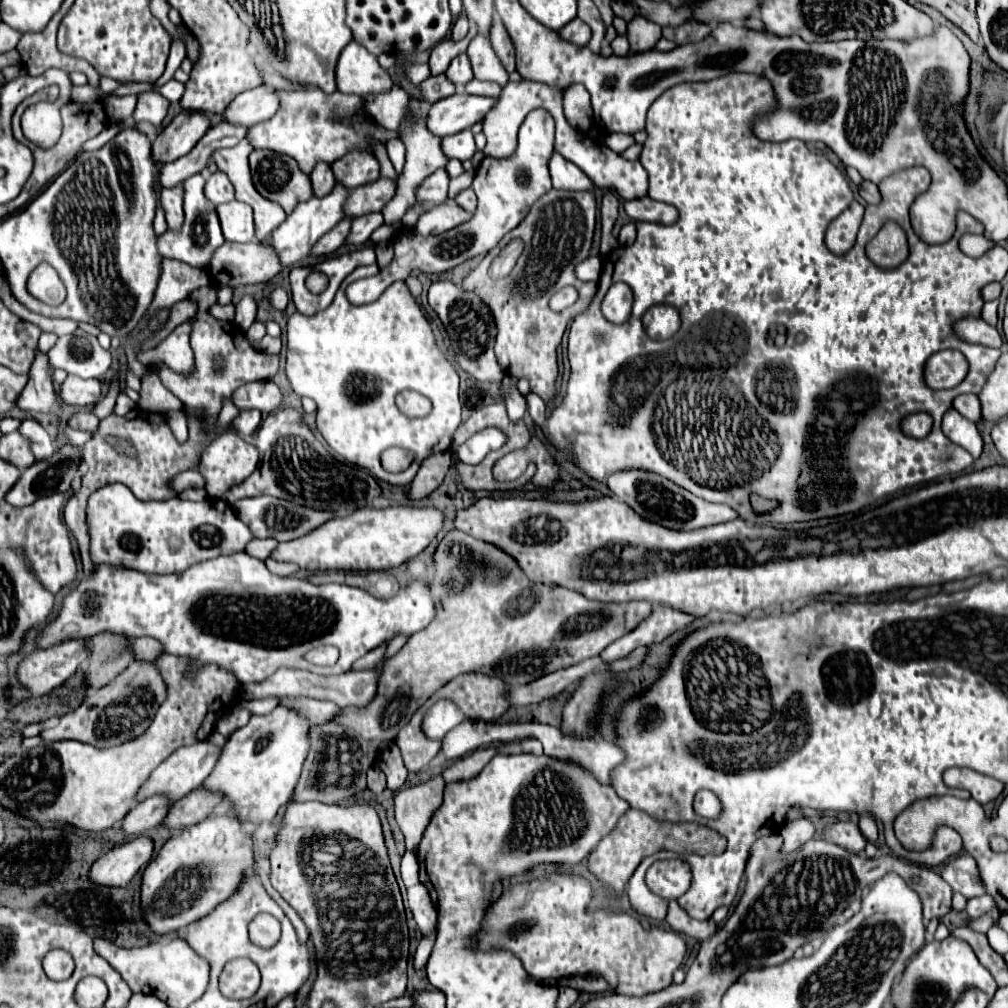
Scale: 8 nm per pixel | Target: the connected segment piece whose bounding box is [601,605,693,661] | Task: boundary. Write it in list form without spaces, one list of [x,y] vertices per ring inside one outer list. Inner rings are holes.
[[[653,605],[651,615],[647,619],[643,619],[633,631],[629,631],[621,639],[613,641],[609,647],[605,647],[601,657],[605,661],[621,659],[627,653],[631,653],[635,647],[663,641],[673,631],[687,627],[691,621],[693,621],[693,615],[689,615],[689,613],[683,613],[669,605]]]

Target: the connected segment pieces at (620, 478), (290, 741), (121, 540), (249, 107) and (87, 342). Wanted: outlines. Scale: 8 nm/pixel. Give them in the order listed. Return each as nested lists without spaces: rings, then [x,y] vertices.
[[[627,471],[627,473],[615,473],[607,479],[609,491],[623,503],[627,503],[637,515],[643,519],[649,519],[651,523],[663,525],[673,531],[693,531],[699,527],[709,527],[717,523],[727,523],[737,519],[737,513],[729,505],[719,505],[719,503],[709,503],[703,501],[701,497],[695,497],[693,493],[681,489],[679,485],[671,483],[669,479],[647,473],[647,471]]]
[[[277,707],[269,715],[253,717],[227,739],[225,751],[207,777],[205,787],[221,791],[237,809],[247,807],[251,823],[271,821],[277,811],[289,803],[293,787],[297,787],[297,779],[309,755],[309,731],[313,727],[303,713],[289,707]]]
[[[111,483],[97,489],[89,497],[87,505],[87,523],[91,535],[91,559],[97,565],[117,565],[125,569],[135,569],[149,575],[169,575],[189,569],[195,563],[219,557],[219,555],[233,555],[245,551],[245,545],[253,539],[249,527],[241,523],[235,515],[233,507],[223,499],[207,497],[205,501],[185,501],[179,497],[167,501],[139,501],[125,485]]]
[[[261,85],[237,95],[235,101],[227,107],[225,119],[231,123],[253,127],[261,121],[271,119],[277,113],[277,107],[279,107],[277,89],[269,85]]]
[[[81,329],[59,337],[47,357],[55,369],[63,369],[69,375],[85,379],[105,375],[111,365],[111,353],[99,345],[97,337]]]

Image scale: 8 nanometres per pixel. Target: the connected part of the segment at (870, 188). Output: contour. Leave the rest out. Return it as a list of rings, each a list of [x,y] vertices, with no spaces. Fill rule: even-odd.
[[[863,181],[863,185],[859,187],[859,195],[861,195],[867,203],[871,203],[871,205],[881,203],[881,193],[879,193],[879,187],[877,187],[875,183],[871,183],[871,181]]]

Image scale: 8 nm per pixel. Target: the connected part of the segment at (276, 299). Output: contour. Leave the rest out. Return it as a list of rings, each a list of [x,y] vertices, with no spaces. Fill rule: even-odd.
[[[277,287],[277,289],[271,291],[271,295],[269,295],[269,305],[271,305],[273,309],[283,311],[283,309],[287,307],[287,303],[289,303],[289,295],[287,295],[287,291],[285,291],[283,287]]]

